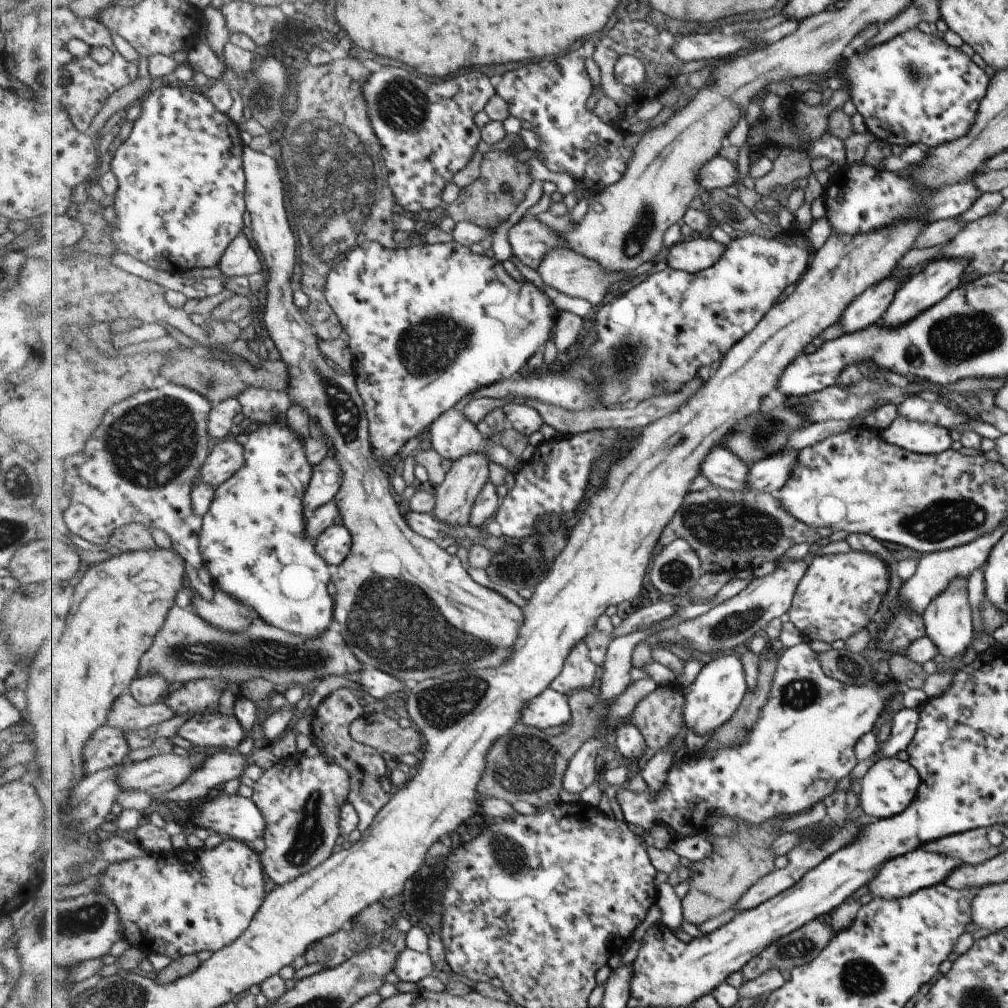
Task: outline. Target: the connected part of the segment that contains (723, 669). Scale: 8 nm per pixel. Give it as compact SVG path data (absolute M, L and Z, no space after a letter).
M725 653L707 659L694 683L687 690L685 704L687 727L701 735L713 734L736 715L748 692L748 680L741 654Z

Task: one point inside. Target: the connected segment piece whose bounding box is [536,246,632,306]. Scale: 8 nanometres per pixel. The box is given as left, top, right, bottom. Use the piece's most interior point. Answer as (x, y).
(575, 275)

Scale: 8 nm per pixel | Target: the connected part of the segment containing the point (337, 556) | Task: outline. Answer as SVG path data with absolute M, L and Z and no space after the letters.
M345 524L333 526L325 530L325 532L318 537L317 542L316 548L318 553L324 556L325 561L327 561L332 568L341 565L349 557L354 544L352 531Z

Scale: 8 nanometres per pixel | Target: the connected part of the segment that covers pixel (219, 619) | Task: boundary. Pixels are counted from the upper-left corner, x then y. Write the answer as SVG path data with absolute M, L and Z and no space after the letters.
M216 585L213 588L213 599L204 602L195 590L191 590L189 605L193 612L198 613L210 624L225 631L246 631L248 626L256 619L261 619L252 609L237 603L232 597L224 594Z

